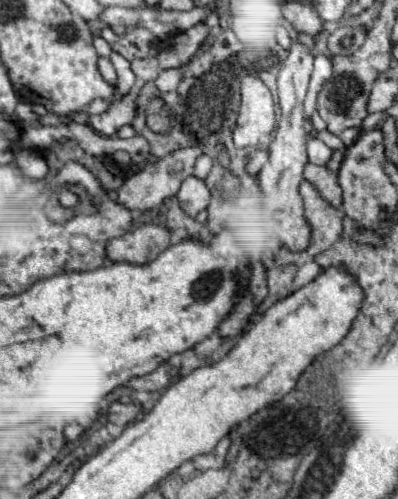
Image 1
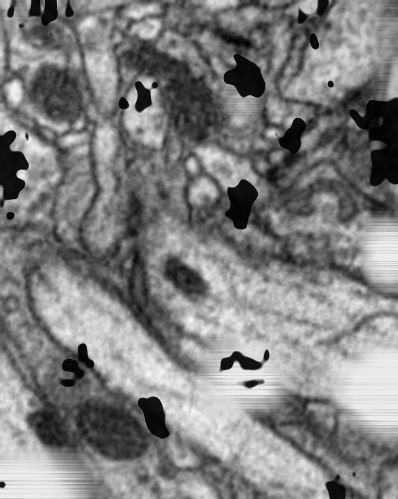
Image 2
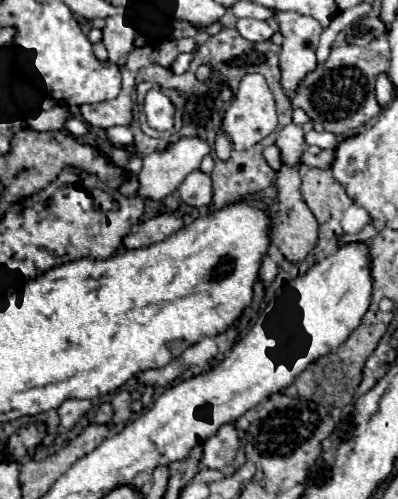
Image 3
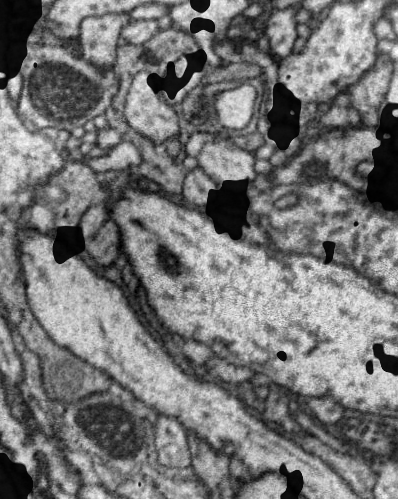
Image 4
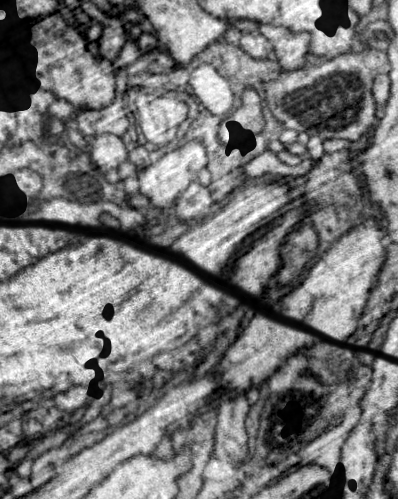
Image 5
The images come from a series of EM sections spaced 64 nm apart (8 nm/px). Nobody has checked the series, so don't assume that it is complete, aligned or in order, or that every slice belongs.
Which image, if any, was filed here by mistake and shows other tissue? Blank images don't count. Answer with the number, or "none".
none

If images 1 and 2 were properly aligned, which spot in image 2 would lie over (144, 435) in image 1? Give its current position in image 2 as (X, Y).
(253, 435)

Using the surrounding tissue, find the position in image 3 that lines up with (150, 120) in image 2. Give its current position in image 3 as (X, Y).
(247, 120)

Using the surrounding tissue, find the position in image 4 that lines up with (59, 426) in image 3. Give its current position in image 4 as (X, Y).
(338, 426)

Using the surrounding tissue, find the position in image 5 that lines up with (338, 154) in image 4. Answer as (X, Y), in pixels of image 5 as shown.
(55, 166)

